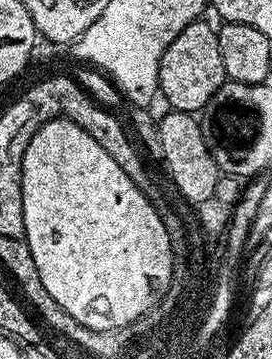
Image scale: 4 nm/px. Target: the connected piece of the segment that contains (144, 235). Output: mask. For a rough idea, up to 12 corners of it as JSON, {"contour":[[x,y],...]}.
{"contour":[[78,123],[22,159],[23,240],[74,315],[172,282],[148,196]]}

